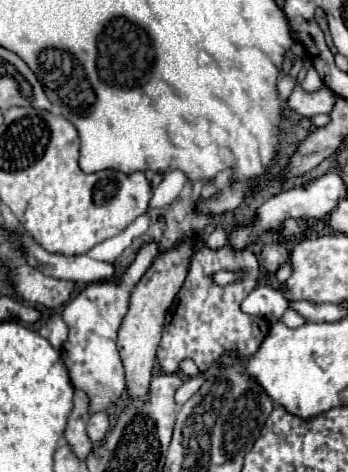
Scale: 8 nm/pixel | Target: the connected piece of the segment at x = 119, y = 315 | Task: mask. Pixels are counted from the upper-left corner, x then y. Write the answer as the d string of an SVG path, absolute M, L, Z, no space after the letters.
M150 241L140 247L134 263L114 283L92 283L80 295L76 295L62 311L62 319L68 325L68 339L64 341L60 355L68 367L68 375L74 387L80 387L90 399L90 415L106 411L124 391L126 375L118 351L118 329L128 311L128 299L132 287L144 275L152 259L158 255L158 243Z

